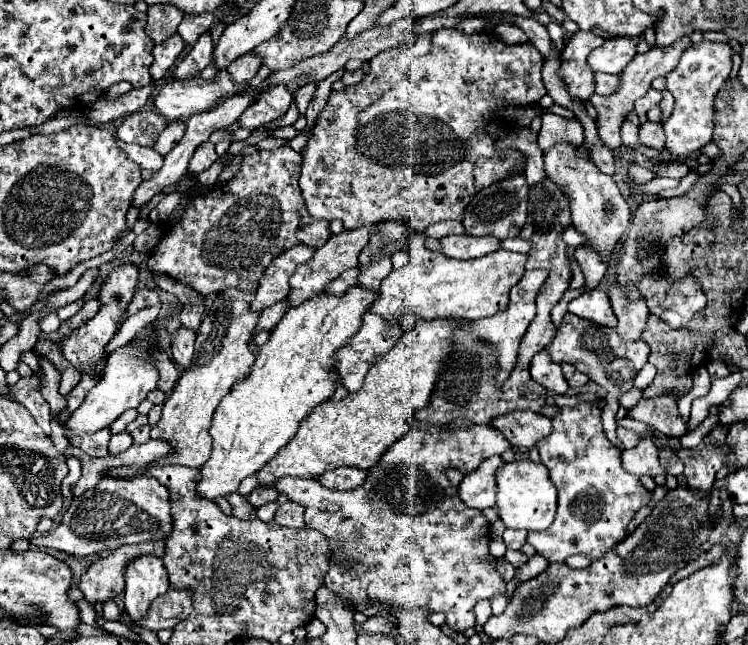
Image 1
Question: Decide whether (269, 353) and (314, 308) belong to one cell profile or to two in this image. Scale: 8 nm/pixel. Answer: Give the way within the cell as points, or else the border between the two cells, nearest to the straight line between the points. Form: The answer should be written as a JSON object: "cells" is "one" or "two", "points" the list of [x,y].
{"cells":"one","points":[[292,323]]}

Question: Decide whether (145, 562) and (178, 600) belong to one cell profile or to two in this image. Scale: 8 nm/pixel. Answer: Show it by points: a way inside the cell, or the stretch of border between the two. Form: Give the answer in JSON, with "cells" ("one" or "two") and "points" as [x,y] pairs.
{"cells":"two","points":[[133,623],[141,620],[148,613],[152,602],[157,597],[163,595],[163,593],[169,592],[170,588]]}

